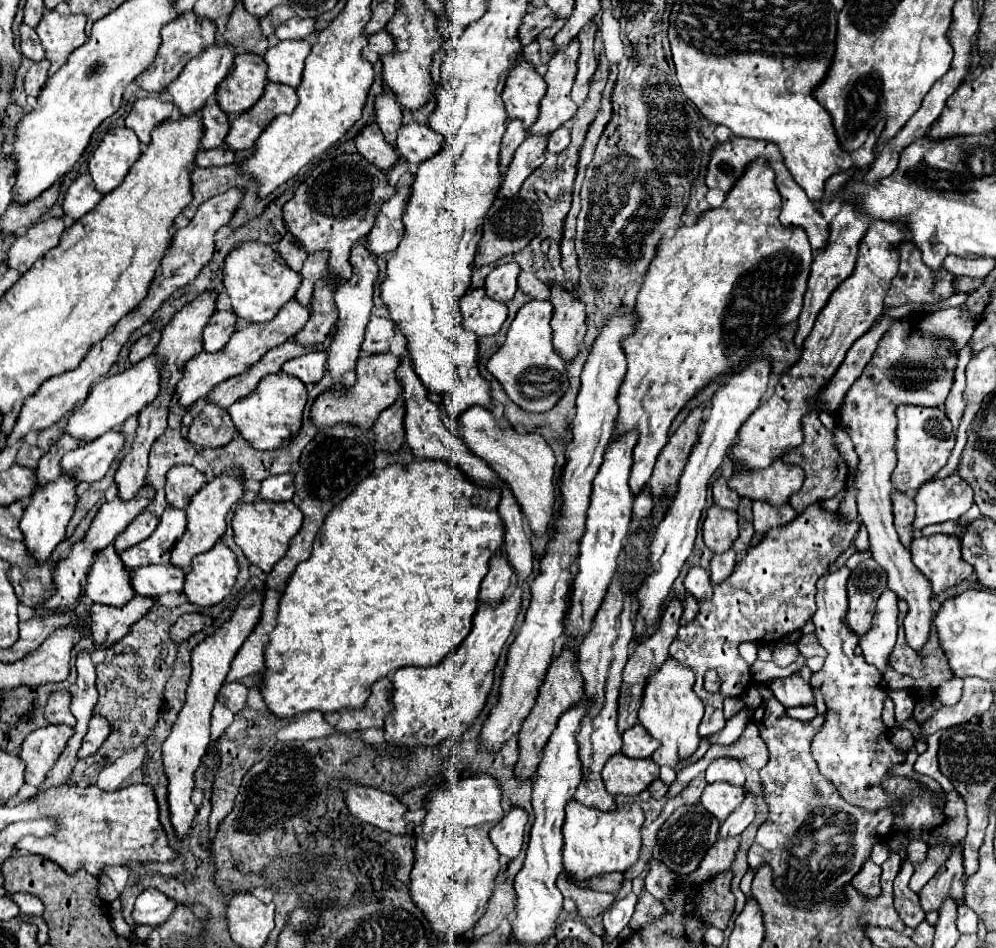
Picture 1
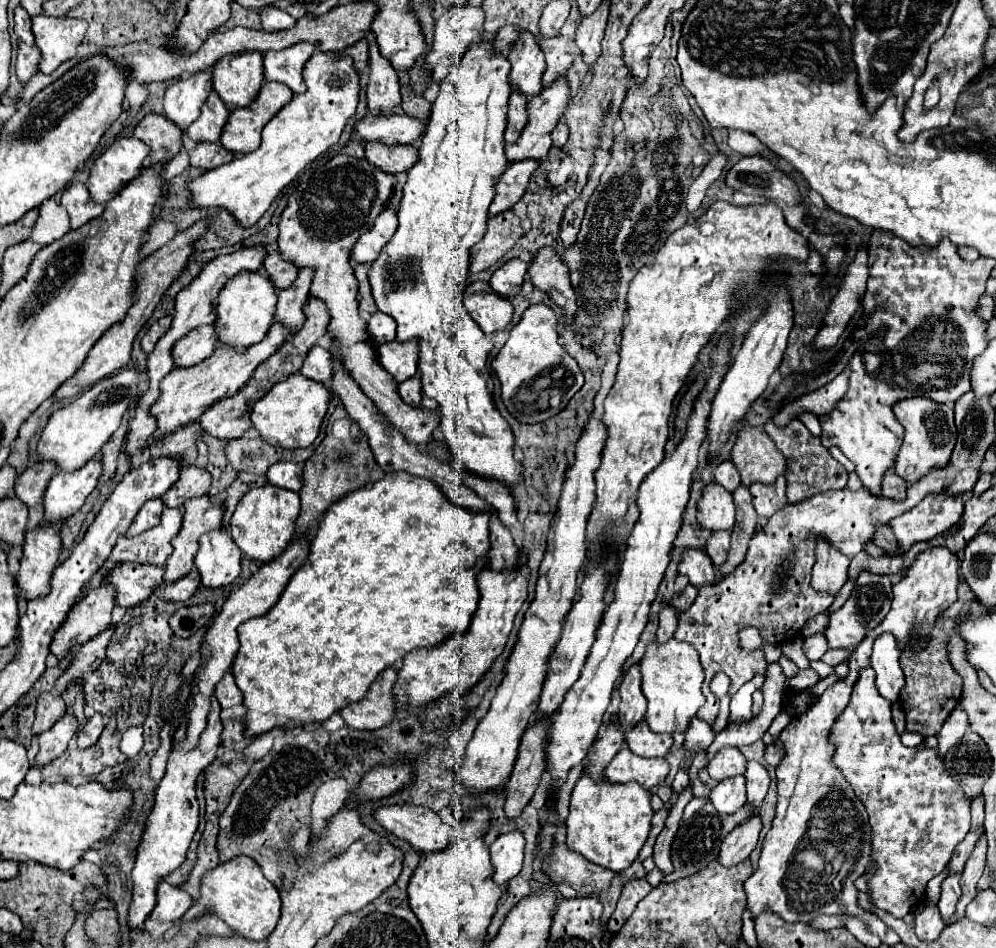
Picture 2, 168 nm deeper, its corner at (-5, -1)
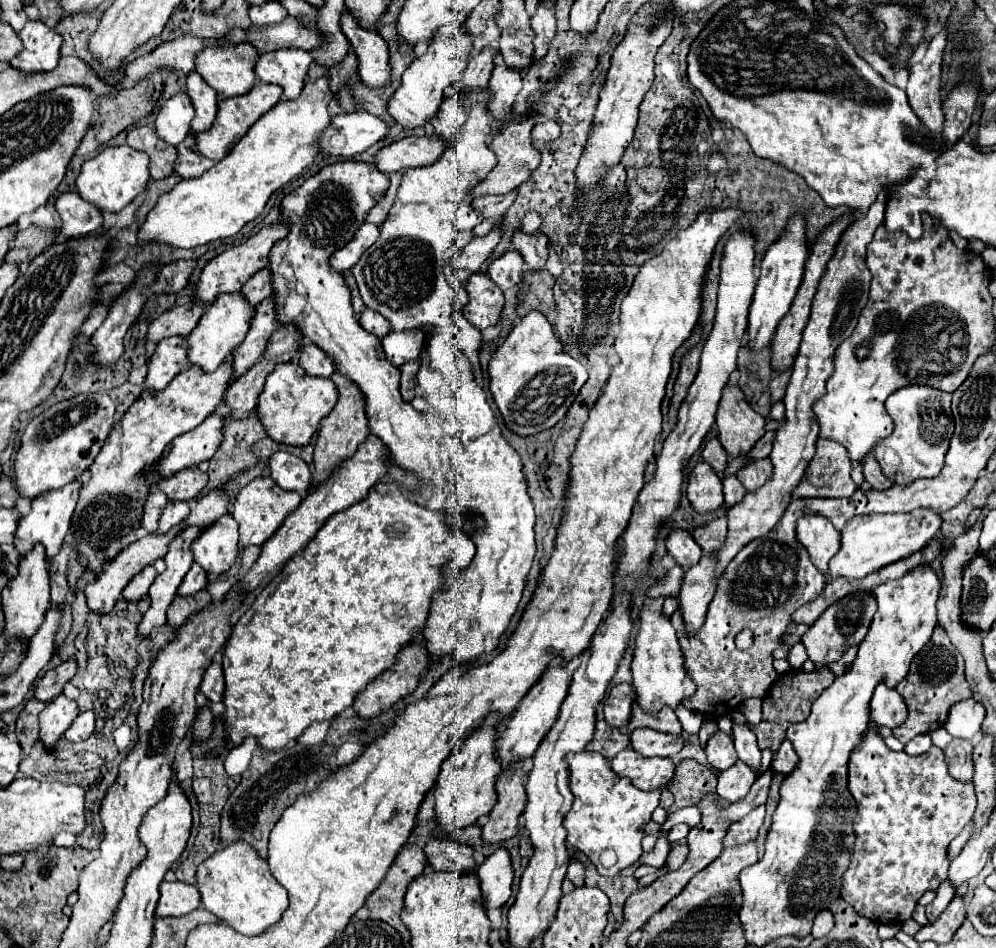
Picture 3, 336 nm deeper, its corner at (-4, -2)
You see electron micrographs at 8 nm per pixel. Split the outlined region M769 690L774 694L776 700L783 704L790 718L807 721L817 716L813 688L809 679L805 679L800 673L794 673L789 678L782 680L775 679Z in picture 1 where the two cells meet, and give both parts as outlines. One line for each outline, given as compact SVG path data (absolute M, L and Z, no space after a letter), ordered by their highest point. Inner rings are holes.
M794 673L789 678L782 680L775 679L769 690L785 708L815 704L815 696L812 692L813 688L810 685L810 681L800 673Z
M813 704L785 708L785 712L790 718L794 718L795 720L800 721L812 720L812 718L817 716L817 711Z

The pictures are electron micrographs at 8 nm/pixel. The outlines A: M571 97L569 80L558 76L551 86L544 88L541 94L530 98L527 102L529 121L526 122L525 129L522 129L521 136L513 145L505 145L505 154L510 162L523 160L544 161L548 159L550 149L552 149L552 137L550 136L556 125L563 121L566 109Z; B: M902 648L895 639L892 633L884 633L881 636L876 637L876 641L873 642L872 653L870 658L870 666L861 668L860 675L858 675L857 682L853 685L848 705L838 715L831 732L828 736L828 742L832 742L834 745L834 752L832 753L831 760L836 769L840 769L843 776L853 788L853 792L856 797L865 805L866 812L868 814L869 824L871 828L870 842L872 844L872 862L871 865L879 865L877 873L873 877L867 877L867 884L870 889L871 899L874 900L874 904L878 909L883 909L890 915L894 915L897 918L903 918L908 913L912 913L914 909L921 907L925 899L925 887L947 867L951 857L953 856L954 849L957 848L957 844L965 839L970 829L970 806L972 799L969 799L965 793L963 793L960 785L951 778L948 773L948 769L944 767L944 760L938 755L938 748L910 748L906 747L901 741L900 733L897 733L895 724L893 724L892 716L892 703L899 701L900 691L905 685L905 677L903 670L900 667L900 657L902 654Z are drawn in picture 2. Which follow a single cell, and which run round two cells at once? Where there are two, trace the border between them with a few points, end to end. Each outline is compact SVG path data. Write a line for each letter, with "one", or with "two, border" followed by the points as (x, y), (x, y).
A: one
B: two, border (870, 665), (874, 670), (874, 685), (876, 689), (891, 704)

